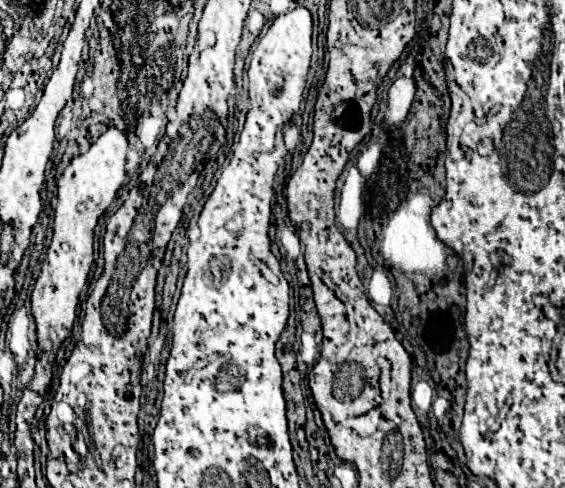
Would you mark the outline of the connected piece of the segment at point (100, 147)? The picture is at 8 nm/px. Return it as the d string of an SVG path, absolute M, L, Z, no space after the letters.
M108 128L86 154L76 156L70 162L70 166L58 180L58 204L54 210L52 244L46 252L40 276L30 298L32 316L36 320L38 332L38 374L28 388L36 388L38 394L42 394L50 382L56 350L72 332L72 324L80 304L80 290L84 288L94 262L94 228L98 218L112 204L116 192L124 184L126 150L128 140L124 132L118 128Z

